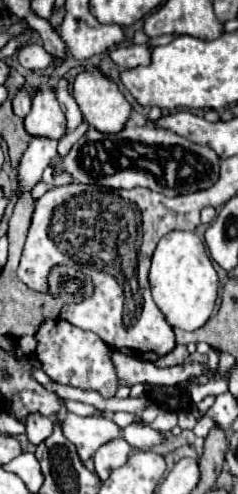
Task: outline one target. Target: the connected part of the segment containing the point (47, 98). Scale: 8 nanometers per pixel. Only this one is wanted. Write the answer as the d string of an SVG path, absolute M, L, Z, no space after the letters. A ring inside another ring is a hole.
M41 90L33 98L31 112L25 116L25 130L31 136L61 138L65 134L65 114L51 90Z

